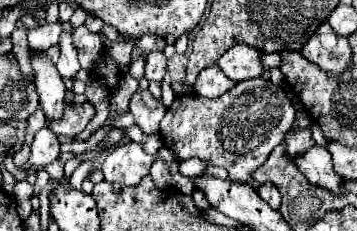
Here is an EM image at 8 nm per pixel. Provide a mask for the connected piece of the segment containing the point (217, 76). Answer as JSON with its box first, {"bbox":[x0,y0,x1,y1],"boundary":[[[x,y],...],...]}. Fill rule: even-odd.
{"bbox":[195,65,237,97],"boundary":[[[217,65],[213,67],[205,67],[195,83],[195,93],[203,95],[203,97],[219,97],[221,93],[229,91],[233,85],[237,85],[235,81],[229,81],[229,77],[225,77],[225,73],[221,73],[221,69]]]}

